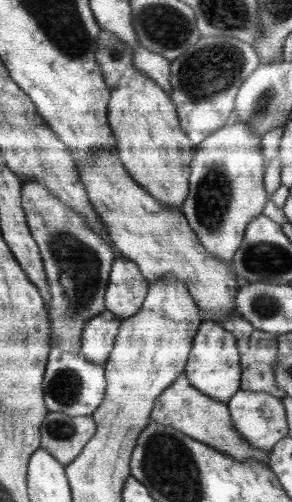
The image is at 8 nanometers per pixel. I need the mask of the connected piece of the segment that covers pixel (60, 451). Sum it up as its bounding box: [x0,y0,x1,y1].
[40,412,95,466]

